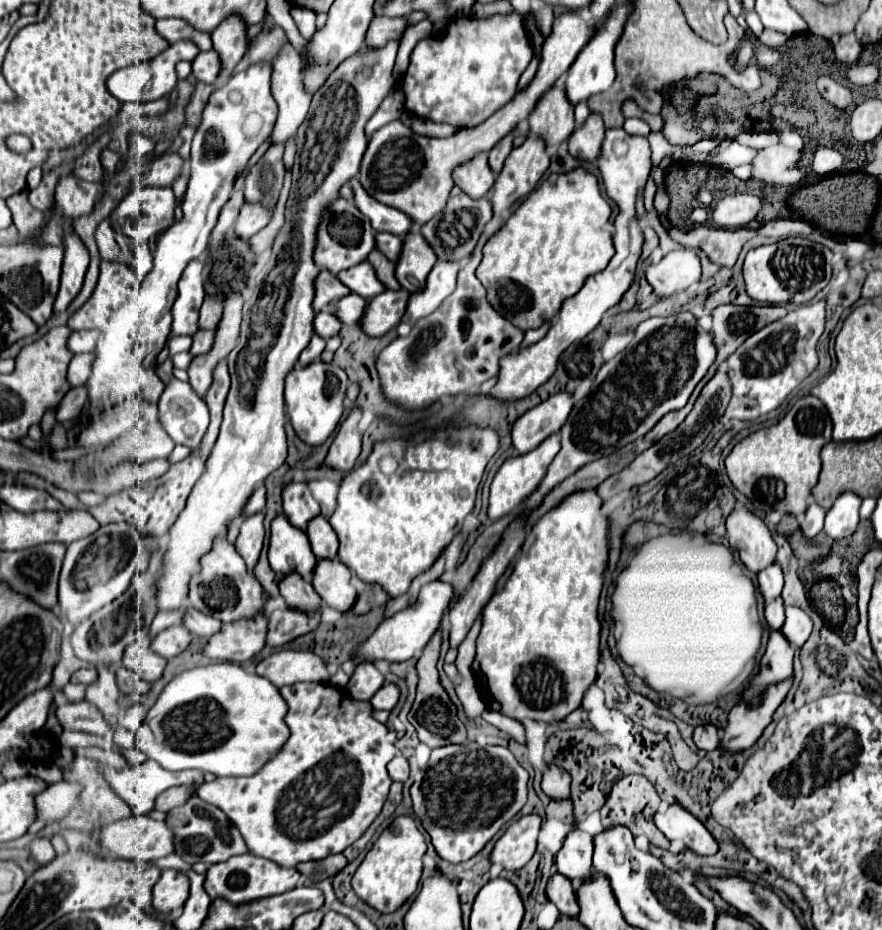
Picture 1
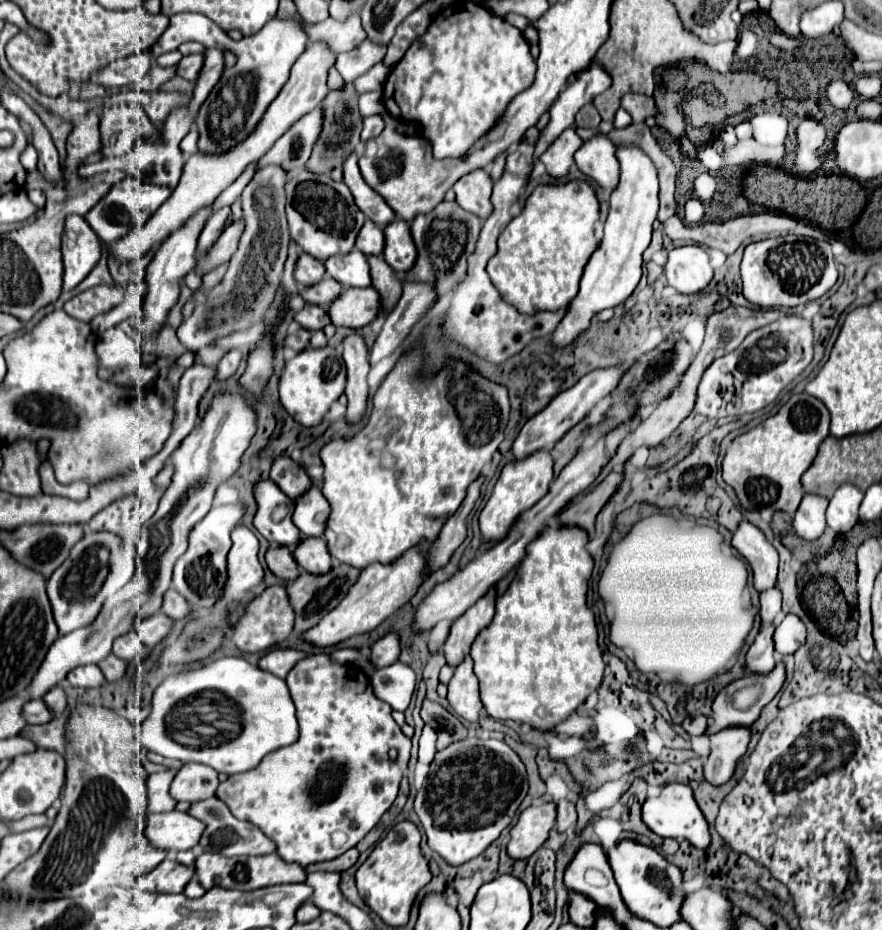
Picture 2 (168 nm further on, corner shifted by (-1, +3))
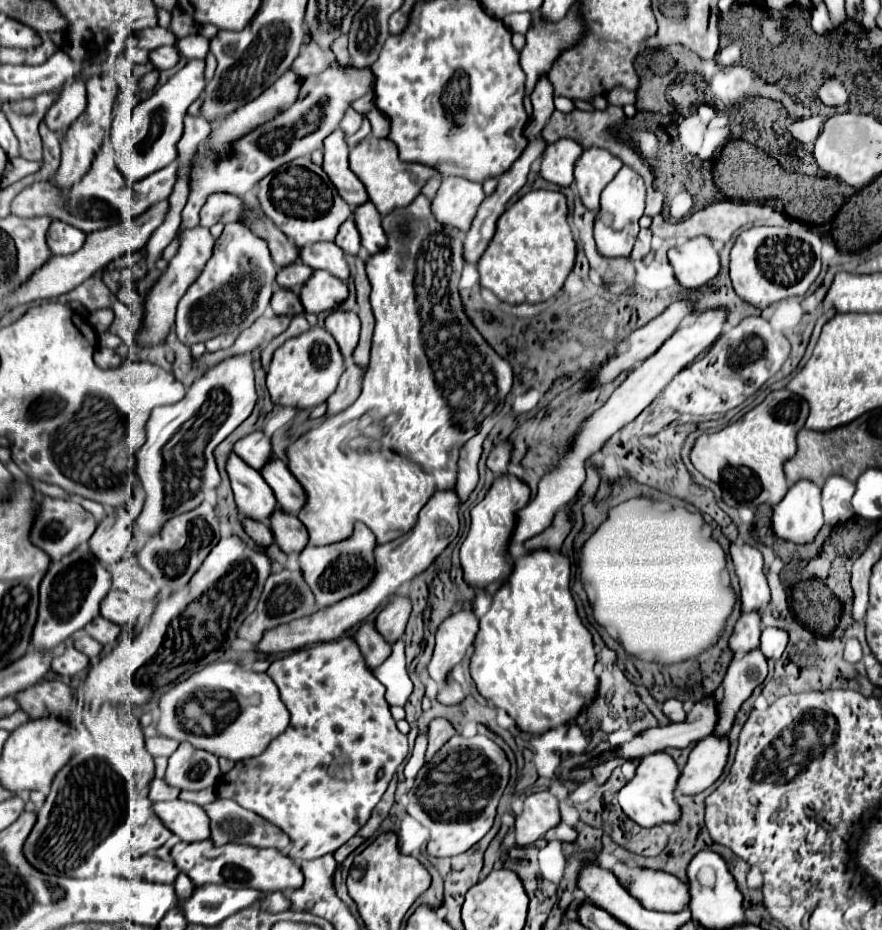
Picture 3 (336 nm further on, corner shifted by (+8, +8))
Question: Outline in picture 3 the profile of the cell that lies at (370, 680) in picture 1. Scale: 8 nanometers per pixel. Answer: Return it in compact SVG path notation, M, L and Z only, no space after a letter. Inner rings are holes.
M398 592L390 598L390 602L382 608L382 612L376 616L376 628L378 632L388 640L388 642L396 642L398 638L402 638L406 622L410 618L412 612L412 604L406 592Z

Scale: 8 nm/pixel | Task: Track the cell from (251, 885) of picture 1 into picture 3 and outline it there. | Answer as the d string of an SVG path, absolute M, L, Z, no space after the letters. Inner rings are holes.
M212 840L204 842L178 842L170 850L170 856L178 870L186 872L194 886L204 884L224 884L230 888L254 888L258 892L274 892L274 890L286 890L286 888L300 888L304 882L304 876L300 872L300 866L286 854L278 852L276 848L256 848L246 844L224 844L216 846Z

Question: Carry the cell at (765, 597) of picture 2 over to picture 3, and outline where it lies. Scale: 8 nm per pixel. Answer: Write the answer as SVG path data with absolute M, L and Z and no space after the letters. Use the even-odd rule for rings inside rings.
M760 612L744 614L736 624L728 646L736 658L758 648L758 644L760 644Z

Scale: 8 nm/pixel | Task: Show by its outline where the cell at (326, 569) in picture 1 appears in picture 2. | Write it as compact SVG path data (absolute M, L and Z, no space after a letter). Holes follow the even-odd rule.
M303 539L299 547L295 547L295 561L299 567L311 575L325 575L333 567L331 553L327 551L325 539Z

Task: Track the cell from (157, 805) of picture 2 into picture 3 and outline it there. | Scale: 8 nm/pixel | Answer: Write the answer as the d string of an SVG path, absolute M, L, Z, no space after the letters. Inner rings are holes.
M154 778L150 784L150 800L152 802L160 802L160 800L174 800L178 798L180 790L174 786L168 786L166 780L162 778Z

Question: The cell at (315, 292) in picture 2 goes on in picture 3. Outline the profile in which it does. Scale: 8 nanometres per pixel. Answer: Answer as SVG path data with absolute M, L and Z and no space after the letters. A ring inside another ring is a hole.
M298 260L298 262L294 262L294 264L290 264L290 266L284 266L284 268L278 270L276 282L278 282L282 288L298 290L298 288L306 282L306 278L310 278L310 274L312 274L312 270Z

